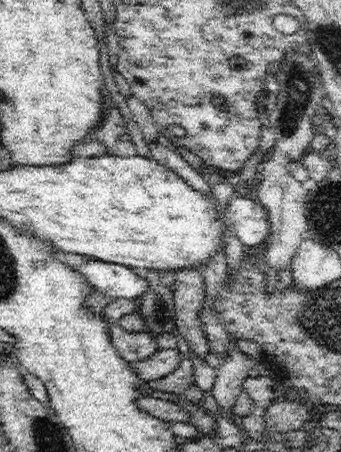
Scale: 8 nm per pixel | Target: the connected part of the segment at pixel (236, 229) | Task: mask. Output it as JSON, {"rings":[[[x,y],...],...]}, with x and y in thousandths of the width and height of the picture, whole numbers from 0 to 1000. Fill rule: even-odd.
{"rings":[[[692,436],[657,469],[674,504],[721,549],[768,540],[792,518],[786,467],[757,442]]]}

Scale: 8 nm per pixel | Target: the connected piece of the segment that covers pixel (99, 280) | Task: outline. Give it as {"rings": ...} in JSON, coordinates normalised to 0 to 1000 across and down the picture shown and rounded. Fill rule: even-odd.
{"rings":[[[246,566],[223,595],[252,613],[264,637],[305,644],[323,664],[378,659],[405,666],[434,642],[434,622],[358,584]]]}

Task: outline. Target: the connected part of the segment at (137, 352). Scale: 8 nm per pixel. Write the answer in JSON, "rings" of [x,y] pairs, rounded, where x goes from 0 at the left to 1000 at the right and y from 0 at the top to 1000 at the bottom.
{"rings":[[[328,717],[323,750],[328,750],[334,768],[346,772],[346,785],[378,803],[428,796],[466,774],[457,748],[431,730],[390,737],[364,730],[349,717]]]}

